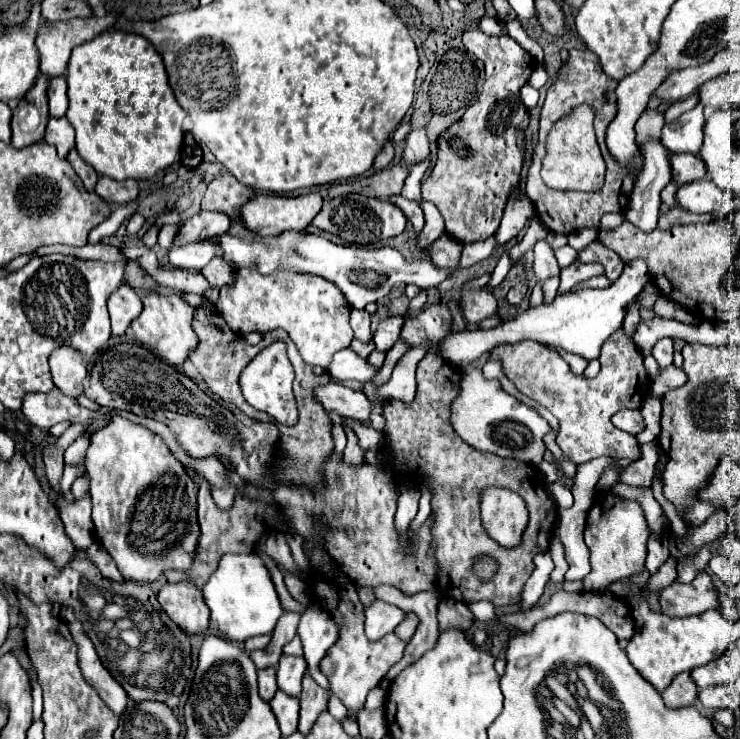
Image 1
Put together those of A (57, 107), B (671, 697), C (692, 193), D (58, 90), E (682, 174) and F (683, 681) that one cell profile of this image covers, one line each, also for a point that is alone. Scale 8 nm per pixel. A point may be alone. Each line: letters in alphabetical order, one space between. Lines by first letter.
A D
B F
C
E

